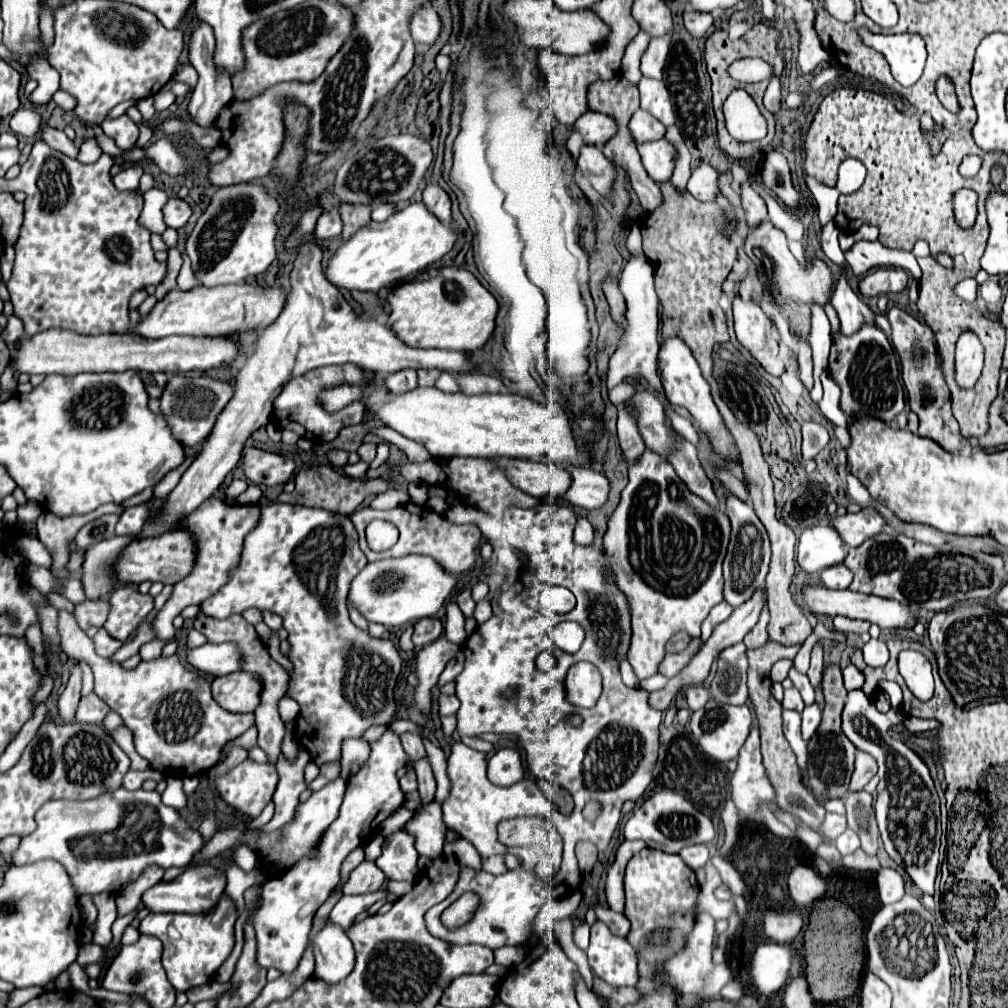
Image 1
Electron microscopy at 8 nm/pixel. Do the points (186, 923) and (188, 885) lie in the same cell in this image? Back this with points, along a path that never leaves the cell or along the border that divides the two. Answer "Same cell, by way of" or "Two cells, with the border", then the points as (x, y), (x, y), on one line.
Two cells, with the border (149, 912), (202, 913), (214, 908), (215, 903), (218, 903), (218, 900), (224, 893)

